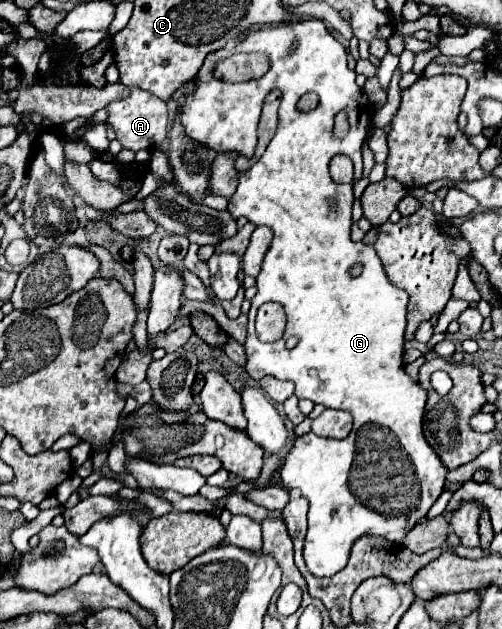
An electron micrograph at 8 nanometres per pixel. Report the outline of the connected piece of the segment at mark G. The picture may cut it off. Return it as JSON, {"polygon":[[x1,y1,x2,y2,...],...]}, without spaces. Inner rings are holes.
{"polygon":[[304,20,304,22,290,22,290,24,280,24,280,26,274,26,274,28,264,28,264,30,254,30,246,36,246,40,242,40,238,46,234,46,232,50,218,50,218,52,212,52,206,56,204,60,204,66,200,68,198,76,196,76,196,82,198,82,198,88,194,94,186,96,186,102,184,102,184,108,182,108,182,126,186,130,186,134,194,140,198,140,200,144,216,150,216,152,226,152,226,150,232,150,232,152,238,152,246,158,252,158,254,152,256,152,256,142,258,142,258,136,256,136,256,128,258,128,258,120,260,120,260,112,262,112,262,102,264,102,264,96,268,92,272,92,274,88,278,88,282,92,282,100,280,100,280,108,278,108,278,130,274,134,274,138,270,140,270,144,266,146,264,154,258,158,258,162,254,162,254,166,248,170,248,172,242,172,240,174,240,184,238,184,238,190,234,192,234,196,230,198,230,204,228,204,228,210,232,212,234,218,240,218,240,216,246,216,250,222,254,224,268,224,272,230,274,230,274,240,272,240,272,246,270,246,270,252,266,252,266,258,262,262,262,272,258,274,256,278,256,286,258,286,258,294,254,296,252,300,252,308,248,312,248,336,246,336,246,342,244,342,244,348,246,348,246,354,248,354,248,364,246,364,246,372,254,378,254,380,260,380,262,376,276,376,280,380,290,380,296,384,296,396,298,398,308,398,312,400,314,404,322,404,326,408,346,410,352,414,354,418,354,428,352,428,352,434,348,438,342,438,342,440,332,440,332,438,320,438,316,436,313,432,304,434,300,436,296,442,294,442,294,448,292,452,288,454,284,466,282,466,282,482,284,482,284,488,288,490,300,490,300,494,310,502,310,510,308,510,308,536,306,536,306,544,304,544,304,560,306,560,306,566,308,570,314,574,314,576,334,576,336,572,340,572,346,562,348,562,348,556,350,556,350,550,352,550,352,544,360,538,360,536,382,536,386,540,392,540,396,544,402,544,404,536,422,520,426,518,428,510,432,508,432,504,438,500,438,496,442,494,444,490,444,484,446,484,446,474,448,470,444,470,440,458,436,456,436,452,432,450,432,446,426,444,426,438,424,438,424,430,422,430,422,416,424,416,424,406,426,406,426,390,414,382,406,372,404,372,404,360,402,360,402,354,404,354,404,328,406,328,406,304,408,304,408,294,400,288,396,288,390,280,388,280,388,274,384,272,382,264,380,264,380,258,376,256,374,248,364,244,364,242,352,242,350,238,350,226,352,226,352,202,354,202,354,194,352,194,352,184,336,184,332,182,330,174,328,174,328,162,334,154,346,154,352,158,354,162,354,182,362,178,362,142,366,140,366,134,368,134,368,126,372,122,372,106,366,102,364,98,364,92,356,86,356,72,348,68,346,64,348,56,346,56,346,50,344,46,334,40,334,36,326,30,326,26,320,22,320,20],[252,52,258,52,258,54,266,54,270,58,270,70,258,78,258,80,248,80,248,82,242,82,242,84,230,84,230,82,220,82,212,76,216,64,224,58,230,58,232,54,252,54],[306,92,314,92,320,96,320,102,316,106,316,110,312,112,300,112,296,108,296,102,300,100,302,94],[344,110,348,114,348,122,350,122,350,132,342,138,342,140,336,140,332,138,332,124,334,124,334,116],[356,262,360,262,364,266,362,274,358,278,352,278,350,276,350,266,354,266],[264,302,280,302,286,310,286,316,288,316,288,324,286,324,286,332,284,336,278,340,278,342,272,342,272,344,264,344,258,340,256,332,254,332,254,318,256,318,256,310,264,304],[290,336,298,336,298,344,292,348,292,350,286,350,286,340]]}

